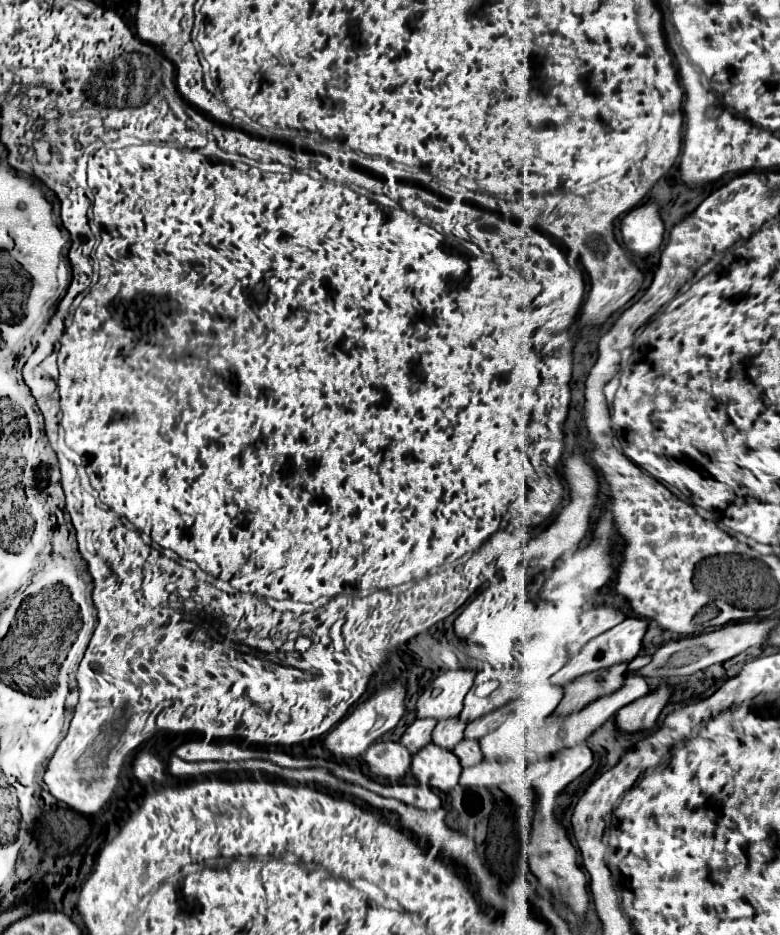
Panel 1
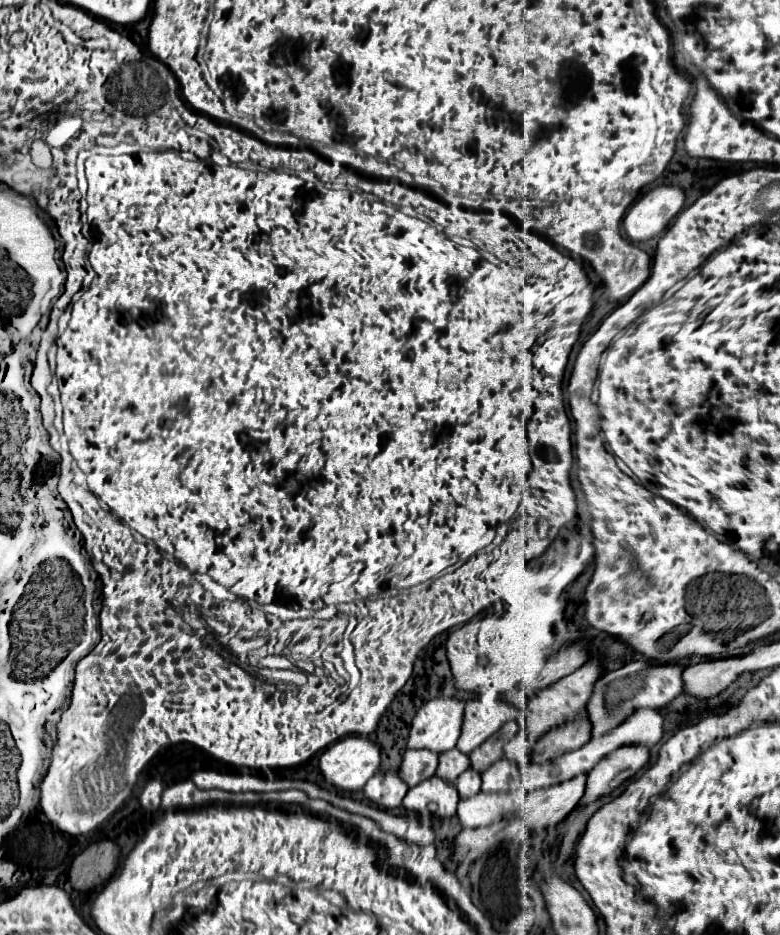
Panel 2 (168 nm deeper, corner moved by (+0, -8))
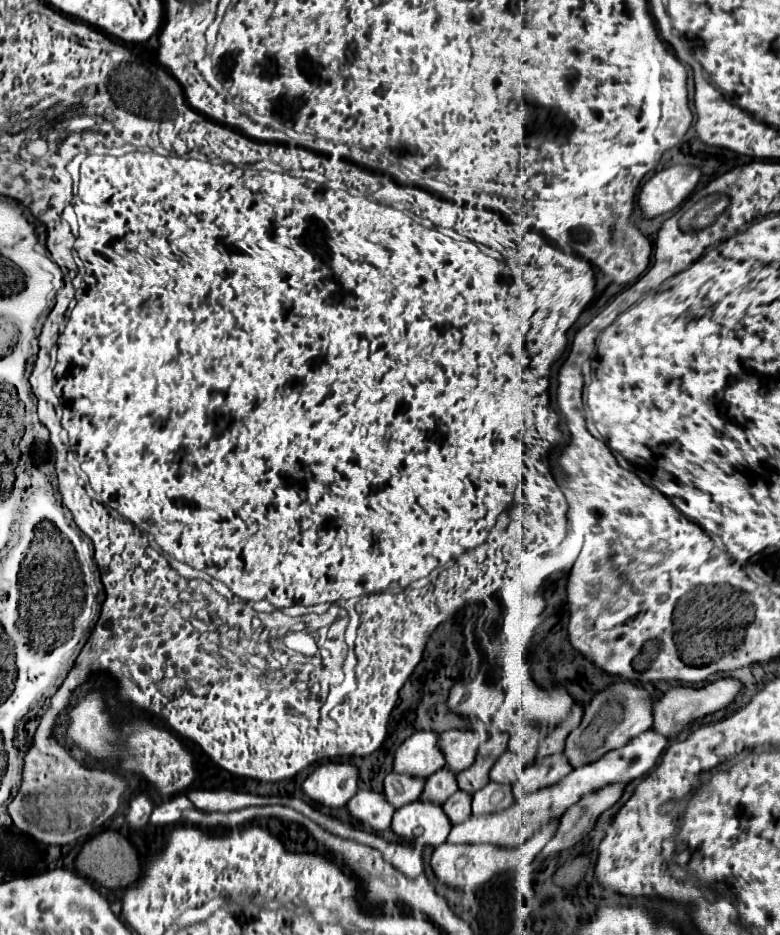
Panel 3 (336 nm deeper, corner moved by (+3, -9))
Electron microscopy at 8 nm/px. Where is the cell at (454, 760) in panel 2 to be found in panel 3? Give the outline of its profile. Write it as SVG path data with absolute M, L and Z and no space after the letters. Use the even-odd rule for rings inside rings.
M440 769L436 775L432 775L426 785L424 785L424 791L420 795L422 801L428 801L428 803L436 803L436 805L442 805L452 793L458 791L458 785L456 785L456 777L452 777L452 773L448 773L446 769Z

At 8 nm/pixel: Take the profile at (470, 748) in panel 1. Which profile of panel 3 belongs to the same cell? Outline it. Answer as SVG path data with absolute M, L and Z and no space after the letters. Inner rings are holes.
M458 791L458 793L454 793L444 805L442 805L442 809L444 809L444 813L446 813L446 817L448 817L448 821L452 823L452 825L458 825L458 823L464 823L468 817L470 817L470 795L468 793L464 793L464 791Z

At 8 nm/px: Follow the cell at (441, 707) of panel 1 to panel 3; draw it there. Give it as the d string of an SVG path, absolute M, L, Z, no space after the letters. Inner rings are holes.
M416 731L394 753L394 773L428 779L432 773L444 767L444 757L436 749L436 733Z

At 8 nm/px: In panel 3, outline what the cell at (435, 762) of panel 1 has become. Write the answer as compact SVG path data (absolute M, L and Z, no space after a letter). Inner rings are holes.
M422 801L404 805L394 813L394 819L392 819L392 831L398 837L406 841L416 841L428 847L442 845L450 833L450 827L452 825L444 817L444 811L440 805L428 805ZM420 827L424 829L422 835L420 835ZM417 837L418 839L414 839Z

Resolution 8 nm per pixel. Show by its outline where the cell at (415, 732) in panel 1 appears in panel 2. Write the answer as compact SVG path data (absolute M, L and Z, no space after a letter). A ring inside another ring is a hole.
M411 748L405 750L399 772L403 774L403 780L407 780L409 788L419 784L419 780L427 780L427 776L433 776L435 770L437 770L437 754L433 754L431 750L411 750Z

